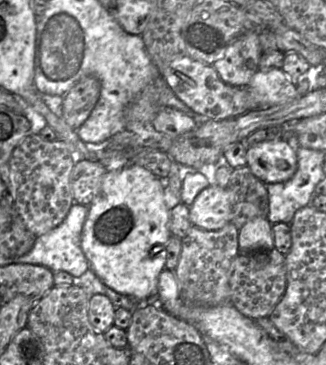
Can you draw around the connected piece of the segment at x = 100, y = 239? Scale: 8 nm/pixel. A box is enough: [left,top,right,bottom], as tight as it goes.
[81,164,171,301]

